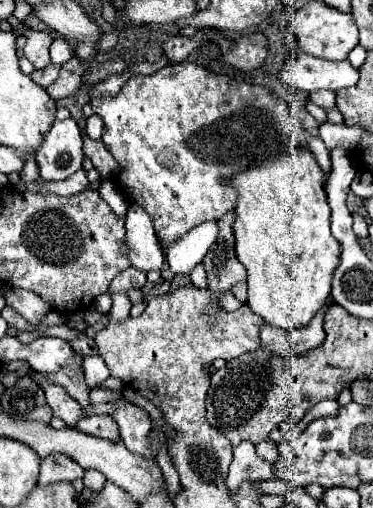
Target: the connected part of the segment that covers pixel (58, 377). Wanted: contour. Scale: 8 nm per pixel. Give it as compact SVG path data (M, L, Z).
M77 354L77 358L73 358L71 366L63 366L61 370L53 372L53 374L41 374L47 382L53 382L57 386L63 386L65 392L71 394L71 398L75 398L81 408L89 408L91 400L89 400L89 386L83 380L83 358Z

